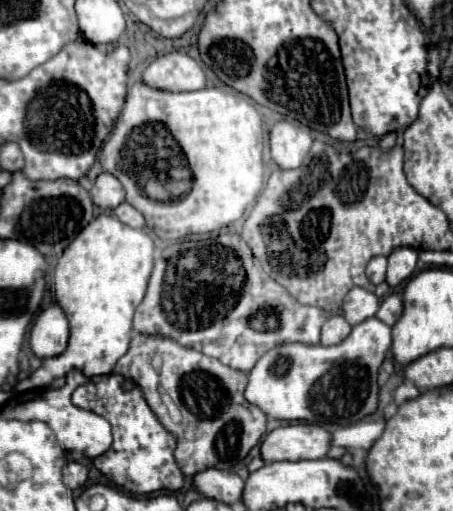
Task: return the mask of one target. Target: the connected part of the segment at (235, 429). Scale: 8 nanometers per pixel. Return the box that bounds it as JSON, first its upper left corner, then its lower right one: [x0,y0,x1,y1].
[114,334,266,476]

